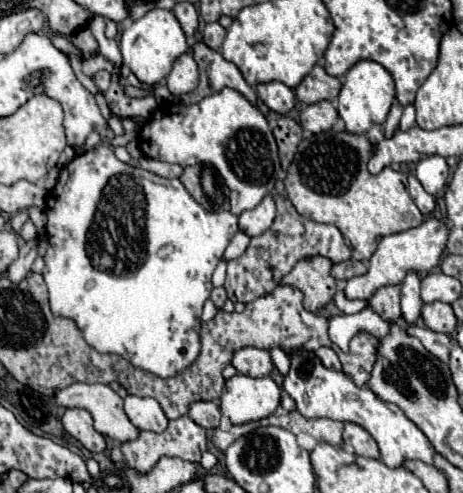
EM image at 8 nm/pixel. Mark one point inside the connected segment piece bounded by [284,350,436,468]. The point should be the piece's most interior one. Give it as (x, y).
(319, 392)

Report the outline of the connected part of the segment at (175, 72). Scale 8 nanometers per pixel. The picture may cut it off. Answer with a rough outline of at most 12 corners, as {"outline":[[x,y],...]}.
{"outline":[[182,54],[168,80],[174,96],[198,86],[198,66],[190,54]]}

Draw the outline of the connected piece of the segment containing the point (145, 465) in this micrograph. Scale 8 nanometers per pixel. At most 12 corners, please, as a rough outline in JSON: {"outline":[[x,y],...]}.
{"outline":[[188,416],[166,432],[122,442],[130,468],[148,472],[162,456],[200,462],[206,430]]}

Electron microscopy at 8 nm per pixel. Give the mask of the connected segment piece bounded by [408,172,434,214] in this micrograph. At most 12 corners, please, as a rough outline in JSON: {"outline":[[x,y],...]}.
{"outline":[[408,172],[408,192],[422,214],[434,210],[430,196],[412,172]]}

